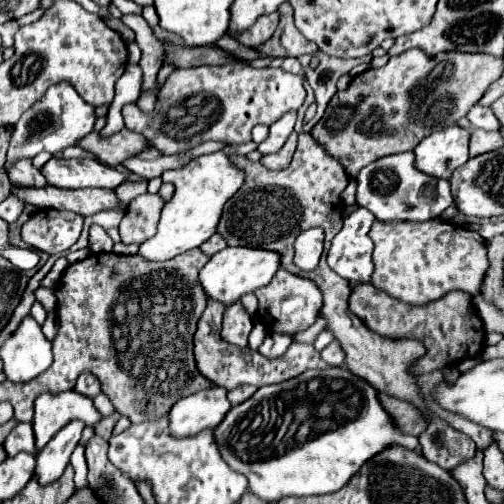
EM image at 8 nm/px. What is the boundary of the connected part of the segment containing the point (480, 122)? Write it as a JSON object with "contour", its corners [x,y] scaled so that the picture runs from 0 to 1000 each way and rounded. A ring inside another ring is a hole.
{"contour":[[[940,210],[933,222],[929,222],[929,230],[925,230],[929,238],[933,238],[933,246],[940,250],[940,254],[952,254],[952,258],[992,258],[992,242],[988,242],[988,234],[980,230],[980,222],[976,222],[976,214],[968,214],[968,210]]]}

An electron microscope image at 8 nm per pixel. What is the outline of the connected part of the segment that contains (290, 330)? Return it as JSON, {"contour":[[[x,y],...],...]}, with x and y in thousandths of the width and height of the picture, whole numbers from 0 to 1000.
{"contour":[[[556,532],[544,544],[544,556],[532,567],[504,575],[504,583],[512,591],[516,635],[520,635],[520,643],[528,647],[532,659],[556,659],[556,663],[583,667],[583,663],[615,651],[627,639],[627,631],[635,627],[639,579],[627,567],[627,560],[615,556],[615,552],[575,544],[563,532]]]}

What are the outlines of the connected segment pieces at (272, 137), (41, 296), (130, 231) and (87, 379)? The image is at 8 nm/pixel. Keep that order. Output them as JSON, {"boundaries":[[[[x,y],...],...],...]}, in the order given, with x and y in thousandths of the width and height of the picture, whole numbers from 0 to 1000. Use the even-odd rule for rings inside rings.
{"boundaries":[[[[583,218],[567,222],[556,238],[548,238],[536,250],[536,266],[520,286],[512,286],[512,302],[520,302],[520,306],[552,302],[563,290],[563,282],[571,278],[575,262],[583,258],[583,246],[587,246],[587,222]]],[[[79,567],[71,575],[71,595],[87,607],[91,619],[103,619],[111,611],[111,587],[107,587],[107,575],[99,575],[99,571],[83,571]]],[[[290,381],[282,389],[270,389],[258,401],[234,452],[242,480],[282,484],[290,472],[302,472],[310,464],[310,444],[315,440],[325,405],[329,401],[313,385]]],[[[163,738],[151,754],[151,766],[147,766],[151,778],[159,778],[163,786],[175,786],[175,790],[187,790],[190,782],[198,782],[198,762],[194,762],[194,750],[179,738]]]]}

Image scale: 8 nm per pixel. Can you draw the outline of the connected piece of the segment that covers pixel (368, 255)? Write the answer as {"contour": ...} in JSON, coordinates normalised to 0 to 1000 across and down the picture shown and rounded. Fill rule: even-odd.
{"contour":[[[710,409],[698,425],[683,433],[675,468],[659,472],[659,488],[647,520],[671,548],[694,560],[734,560],[738,552],[742,484],[726,468],[738,440],[742,440],[742,425]]]}

